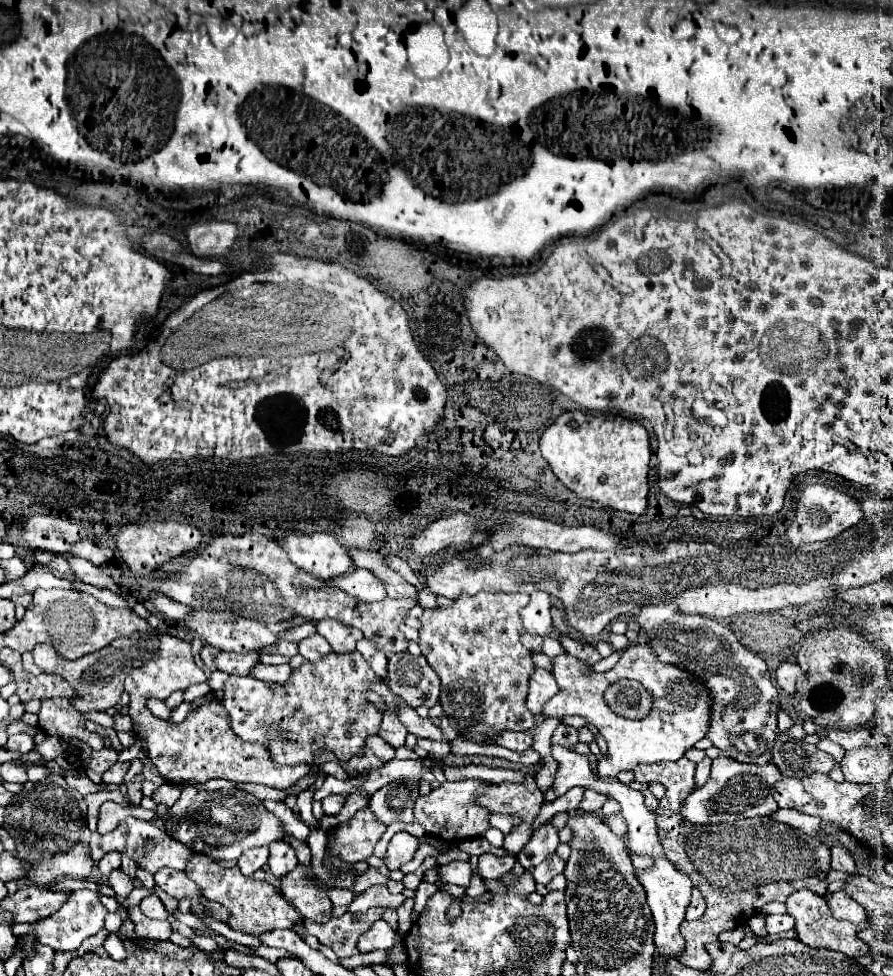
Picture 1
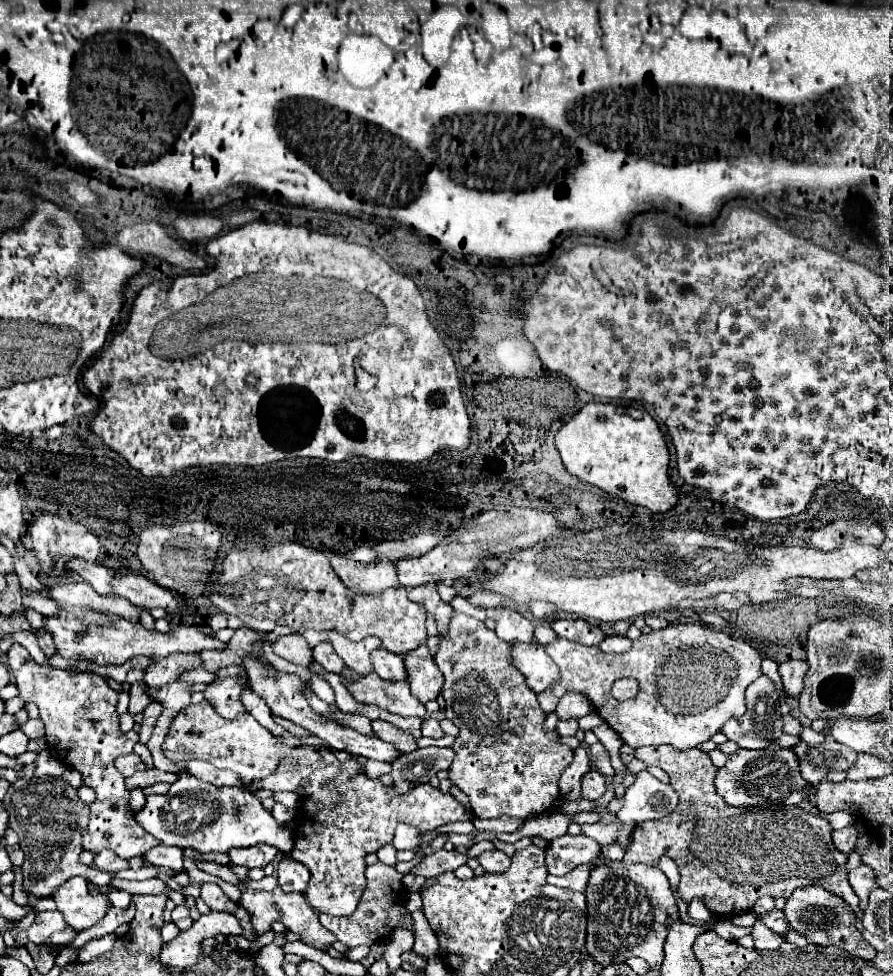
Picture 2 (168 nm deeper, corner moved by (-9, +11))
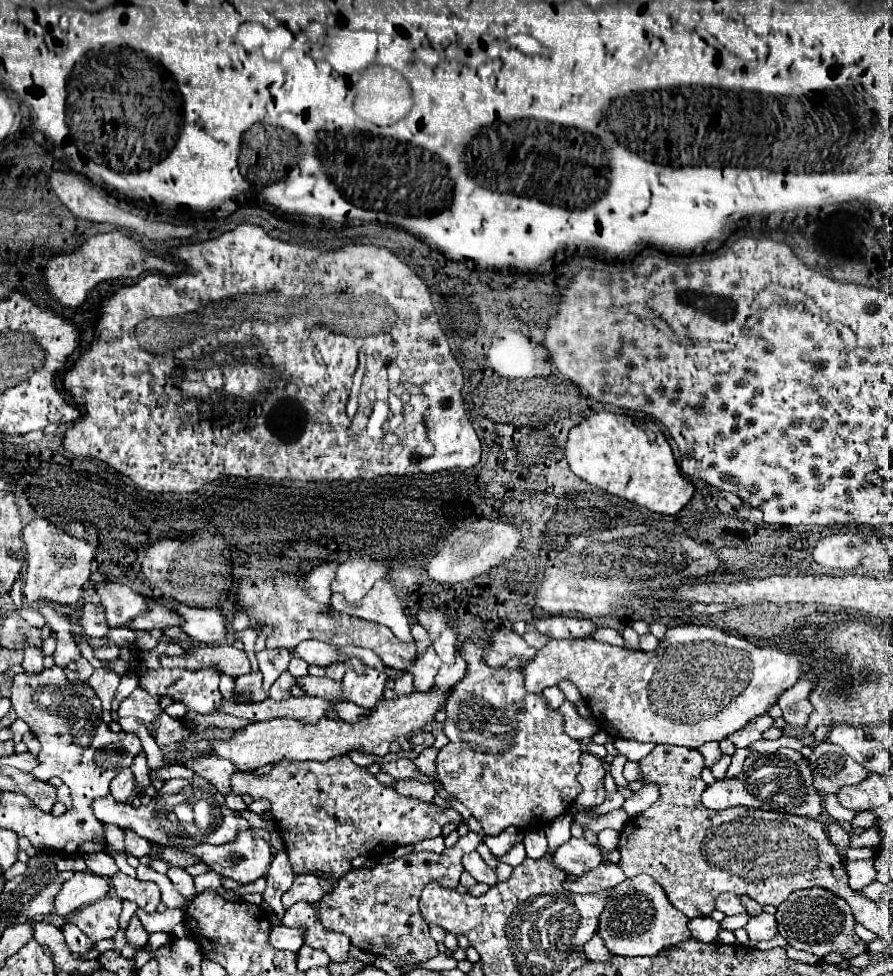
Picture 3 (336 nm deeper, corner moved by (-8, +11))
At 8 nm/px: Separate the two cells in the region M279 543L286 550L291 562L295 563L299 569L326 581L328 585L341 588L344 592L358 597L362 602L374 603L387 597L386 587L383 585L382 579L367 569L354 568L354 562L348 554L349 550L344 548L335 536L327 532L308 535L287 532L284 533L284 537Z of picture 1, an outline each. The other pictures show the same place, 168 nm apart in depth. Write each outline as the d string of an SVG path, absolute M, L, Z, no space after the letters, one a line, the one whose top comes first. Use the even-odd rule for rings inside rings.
M287 532L279 543L299 569L323 581L336 581L354 570L349 550L327 532L308 535Z
M354 568L346 577L338 577L336 581L326 581L326 583L341 588L362 602L374 603L387 597L382 579L379 579L374 572L363 568Z

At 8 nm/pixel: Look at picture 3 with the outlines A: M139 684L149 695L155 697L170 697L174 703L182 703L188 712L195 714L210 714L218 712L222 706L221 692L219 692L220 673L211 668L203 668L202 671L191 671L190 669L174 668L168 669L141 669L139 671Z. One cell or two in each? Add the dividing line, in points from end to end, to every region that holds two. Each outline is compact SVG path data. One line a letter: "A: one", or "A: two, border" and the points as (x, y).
A: one

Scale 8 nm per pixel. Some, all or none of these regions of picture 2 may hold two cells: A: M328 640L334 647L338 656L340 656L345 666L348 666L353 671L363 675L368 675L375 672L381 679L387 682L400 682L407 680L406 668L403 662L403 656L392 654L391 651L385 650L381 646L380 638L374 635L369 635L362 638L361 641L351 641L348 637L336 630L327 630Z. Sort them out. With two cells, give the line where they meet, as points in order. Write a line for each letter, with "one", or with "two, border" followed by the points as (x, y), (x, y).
A: two, border (380, 646), (377, 646), (370, 653), (373, 671)

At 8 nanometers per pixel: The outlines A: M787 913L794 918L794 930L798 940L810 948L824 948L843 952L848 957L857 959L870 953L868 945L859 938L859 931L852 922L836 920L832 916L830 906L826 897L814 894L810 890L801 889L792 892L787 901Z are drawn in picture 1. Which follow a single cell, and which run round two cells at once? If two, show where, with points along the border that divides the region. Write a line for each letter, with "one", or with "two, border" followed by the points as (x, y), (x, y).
A: one

